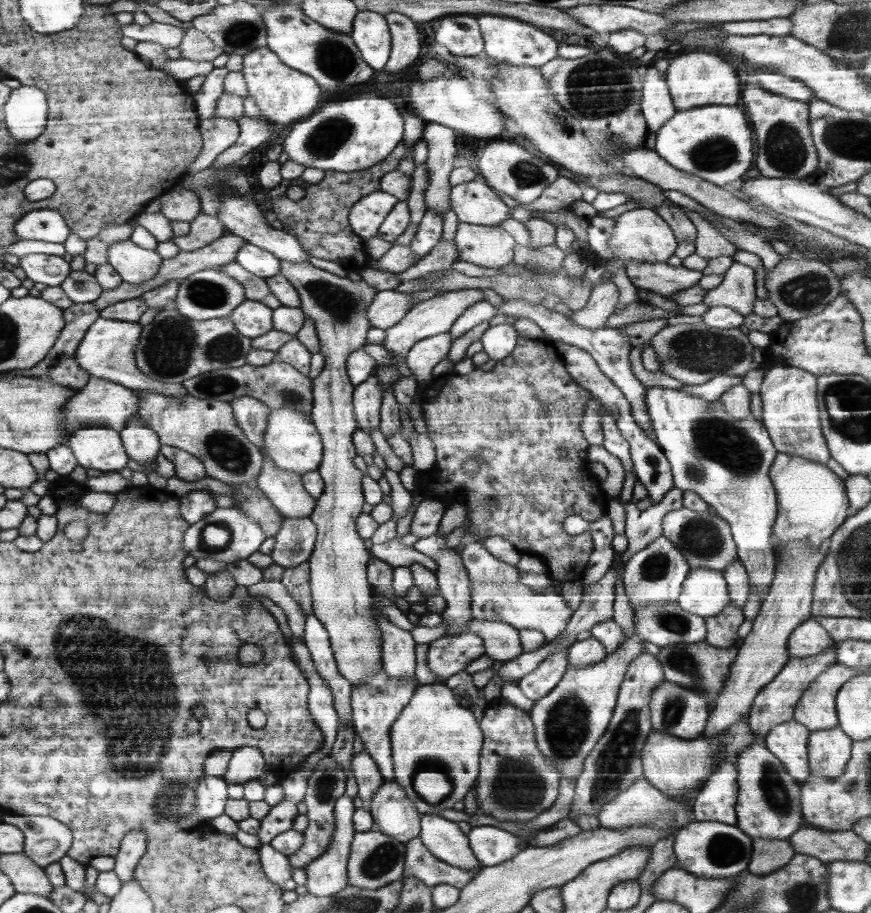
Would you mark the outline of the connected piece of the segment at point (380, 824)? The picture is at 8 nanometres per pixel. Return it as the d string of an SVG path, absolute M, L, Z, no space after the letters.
M384 782L370 801L369 812L375 822L372 830L403 843L419 837L421 816L413 804L398 783Z

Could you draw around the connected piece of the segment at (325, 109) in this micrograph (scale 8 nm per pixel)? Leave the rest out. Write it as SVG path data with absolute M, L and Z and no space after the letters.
M356 96L350 100L324 102L322 108L300 123L293 124L282 148L288 154L288 160L299 162L306 168L321 168L324 171L354 172L370 168L384 160L404 140L405 120L402 120L398 108L388 97Z

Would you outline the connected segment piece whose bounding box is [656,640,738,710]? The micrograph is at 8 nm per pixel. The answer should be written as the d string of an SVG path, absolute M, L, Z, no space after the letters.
M701 640L697 643L678 643L660 647L660 652L656 657L663 665L666 681L704 693L712 710L716 707L718 696L724 690L724 684L731 674L730 670L732 670L732 664L735 662L737 654L736 646L718 648L708 644L705 640Z

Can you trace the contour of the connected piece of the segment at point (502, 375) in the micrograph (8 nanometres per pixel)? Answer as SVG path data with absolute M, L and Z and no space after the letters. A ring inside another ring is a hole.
M519 336L517 349L506 359L497 361L490 372L476 368L468 374L453 373L436 396L432 396L432 402L430 398L422 399L424 421L430 440L435 444L434 468L419 473L426 495L446 501L448 507L457 497L464 496L468 505L468 530L476 541L502 537L519 552L539 556L552 580L582 582L588 560L592 559L590 554L596 550L592 546L592 534L585 531L570 535L562 524L573 514L588 522L601 519L604 514L607 494L600 490L600 482L592 478L589 464L586 464L589 441L581 431L590 397L589 389L578 386L564 370L562 358L554 346L524 336ZM559 448L566 448L566 456L560 455ZM467 460L477 462L478 470L474 474L464 472L463 464Z

